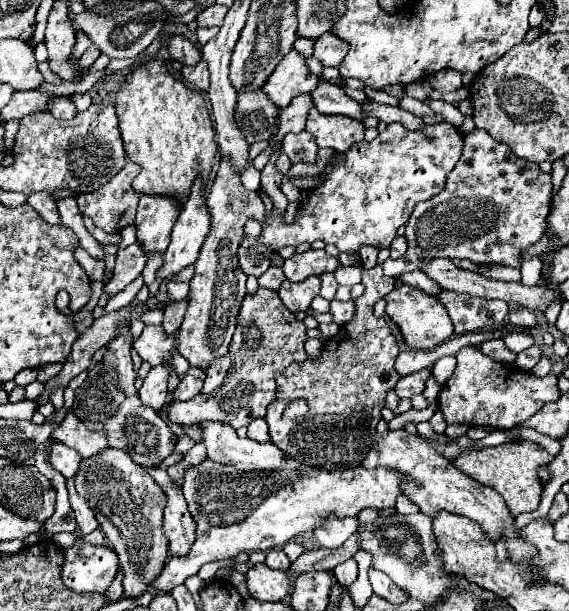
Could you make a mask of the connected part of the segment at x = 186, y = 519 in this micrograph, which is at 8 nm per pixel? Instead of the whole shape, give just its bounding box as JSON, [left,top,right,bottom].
[144,467,196,555]

